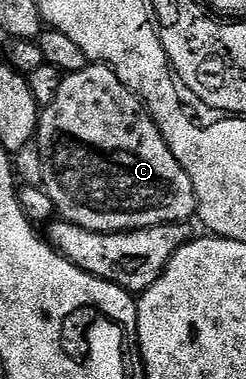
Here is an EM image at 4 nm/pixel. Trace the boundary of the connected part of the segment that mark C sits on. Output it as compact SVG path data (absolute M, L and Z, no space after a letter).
M90 63L83 71L68 74L64 78L60 87L59 95L50 105L41 109L41 119L37 127L37 136L35 138L36 148L40 150L42 161L45 164L43 179L44 188L47 195L53 201L53 208L64 220L75 223L84 229L90 229L96 233L127 233L135 229L153 229L157 225L171 225L174 223L188 222L188 217L198 212L197 192L183 167L179 167L179 159L171 155L171 147L163 139L155 119L149 113L148 109L140 99L124 85L119 79L119 75L108 65L98 65Z

